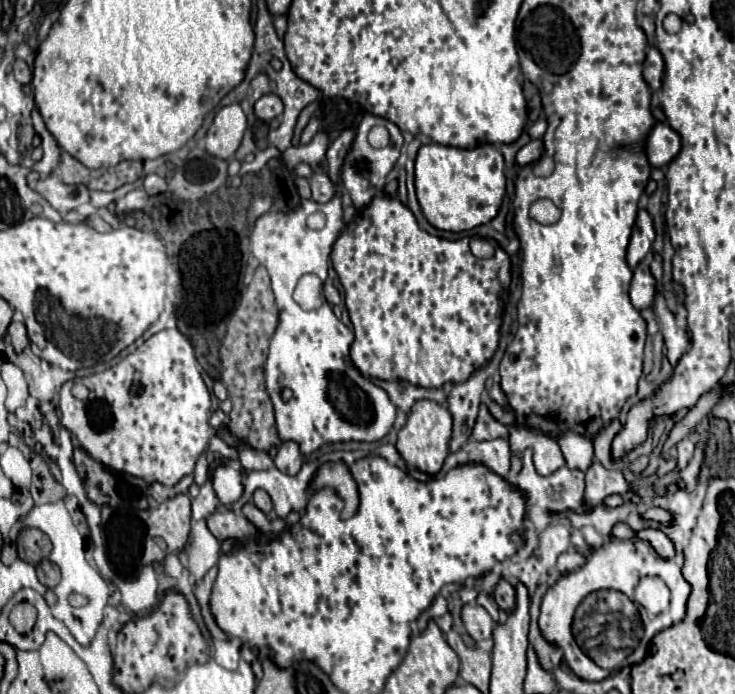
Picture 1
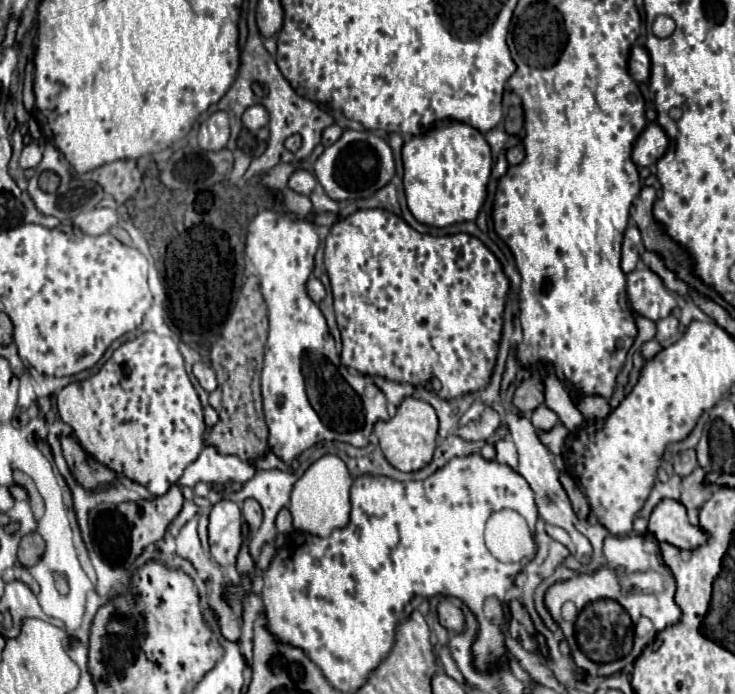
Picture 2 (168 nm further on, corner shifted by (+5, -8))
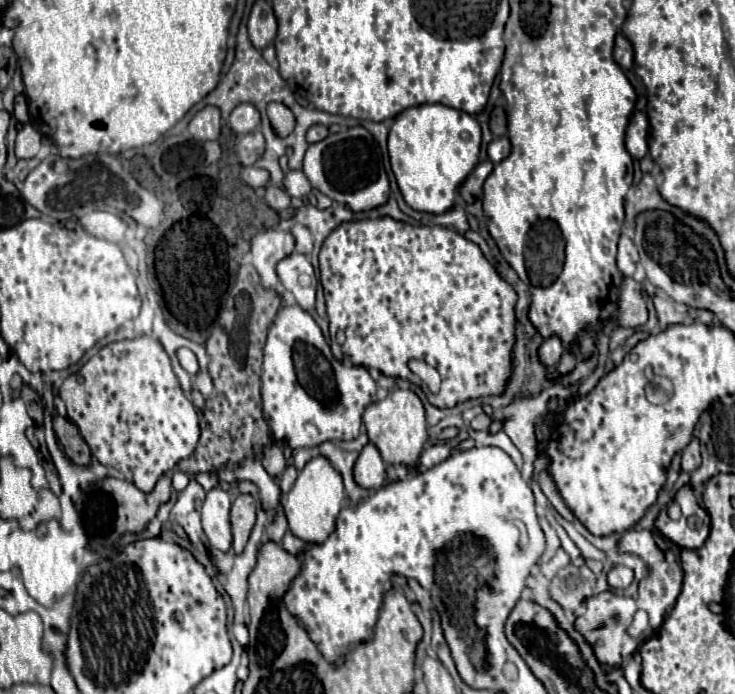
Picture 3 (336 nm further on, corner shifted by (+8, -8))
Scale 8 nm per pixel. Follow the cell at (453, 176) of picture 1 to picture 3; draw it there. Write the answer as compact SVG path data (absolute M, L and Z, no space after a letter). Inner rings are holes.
M418 105L400 113L388 135L388 151L404 201L414 211L432 215L452 211L460 185L478 165L480 143L480 125L476 117L464 111L446 105Z

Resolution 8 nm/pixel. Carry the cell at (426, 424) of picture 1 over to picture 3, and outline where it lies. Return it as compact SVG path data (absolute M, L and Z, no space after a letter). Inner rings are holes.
M390 391L384 401L376 401L364 411L364 425L370 437L370 443L378 445L378 451L388 465L410 465L416 463L428 443L428 425L426 411L422 401L414 391Z

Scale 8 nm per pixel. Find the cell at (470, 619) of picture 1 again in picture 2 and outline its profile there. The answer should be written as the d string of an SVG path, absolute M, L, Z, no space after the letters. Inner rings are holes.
M441 597L439 599L439 605L437 605L437 613L439 613L439 623L445 627L445 629L451 629L451 631L461 631L465 621L463 621L463 613L457 605L453 605L447 597Z

